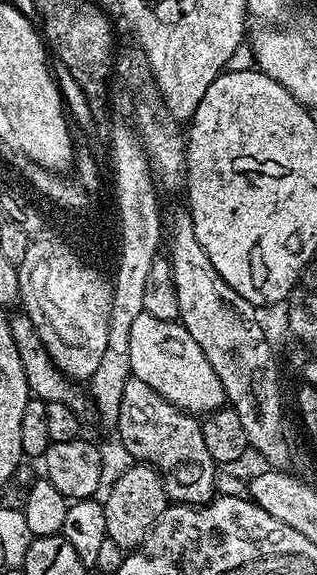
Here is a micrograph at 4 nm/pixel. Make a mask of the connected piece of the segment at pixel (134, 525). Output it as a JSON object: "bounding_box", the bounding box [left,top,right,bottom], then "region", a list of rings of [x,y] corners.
{"bounding_box":[103,464,170,552],"region":[[[132,464],[116,478],[116,483],[108,490],[108,498],[103,499],[106,512],[106,532],[111,545],[121,546],[121,551],[131,552],[142,545],[162,512],[170,505],[168,494],[160,479],[160,473],[147,464]]]}

